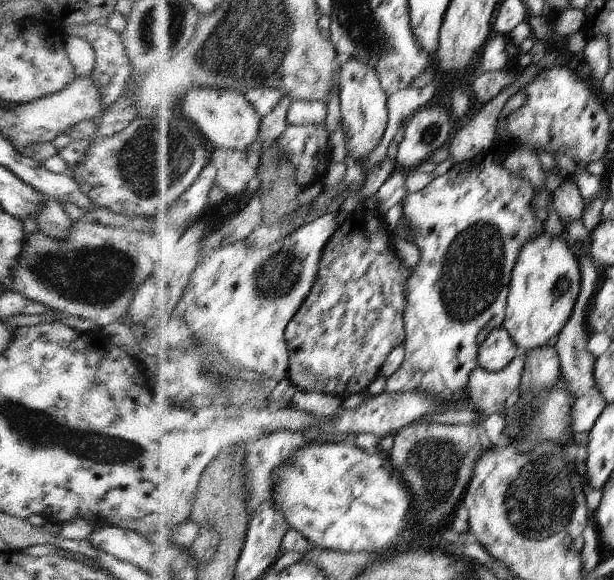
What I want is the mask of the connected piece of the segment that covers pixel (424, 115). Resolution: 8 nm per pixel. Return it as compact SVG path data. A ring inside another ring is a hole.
M421 107L404 123L404 139L399 144L397 161L405 173L413 173L421 163L427 161L437 150L441 150L448 142L449 131L453 126L454 119L451 114L446 113L443 107Z

